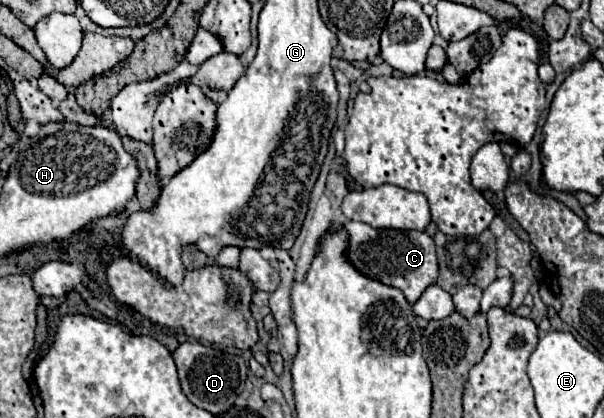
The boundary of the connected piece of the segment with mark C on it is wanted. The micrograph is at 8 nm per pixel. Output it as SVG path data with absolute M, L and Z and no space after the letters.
M346 222L344 228L350 236L348 256L352 258L354 266L376 278L388 286L400 288L410 304L414 304L422 292L432 286L438 278L438 260L436 260L436 244L426 232L410 230L374 230L364 222Z

